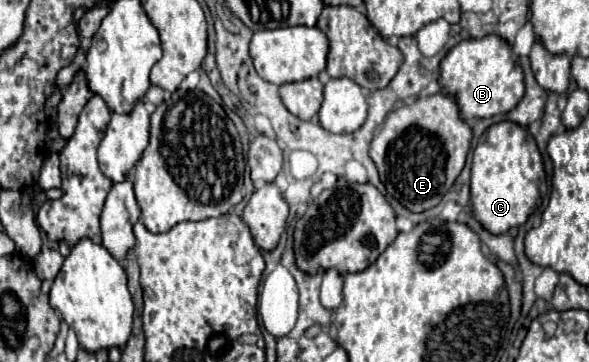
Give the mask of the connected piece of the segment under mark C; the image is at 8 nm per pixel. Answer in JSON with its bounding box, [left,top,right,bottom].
[470,121,544,233]

